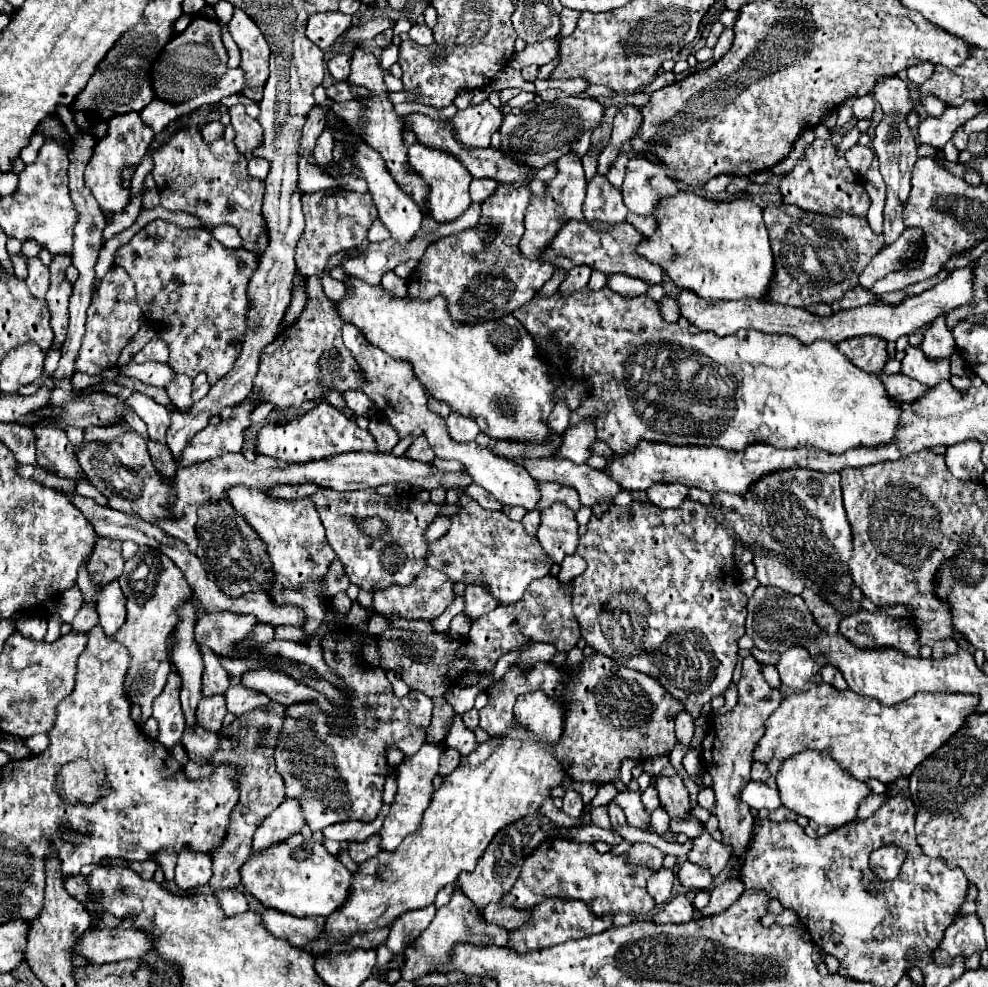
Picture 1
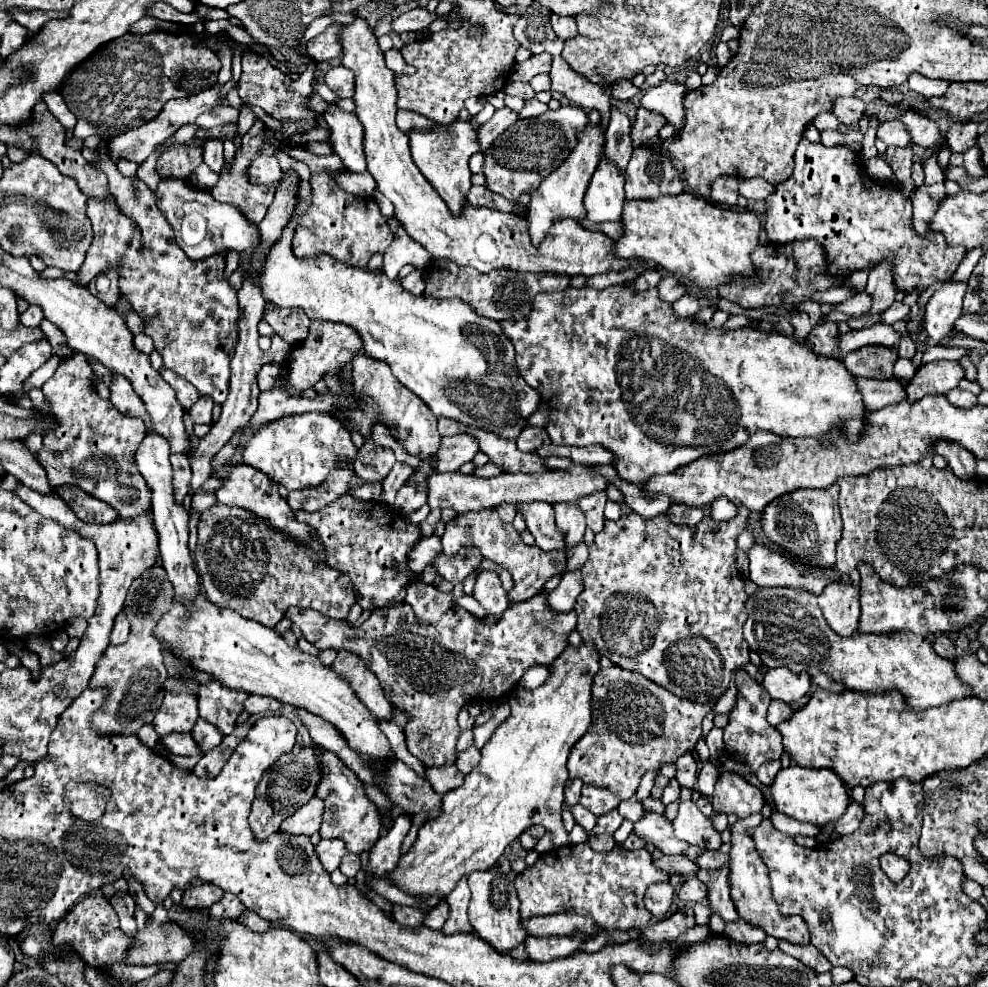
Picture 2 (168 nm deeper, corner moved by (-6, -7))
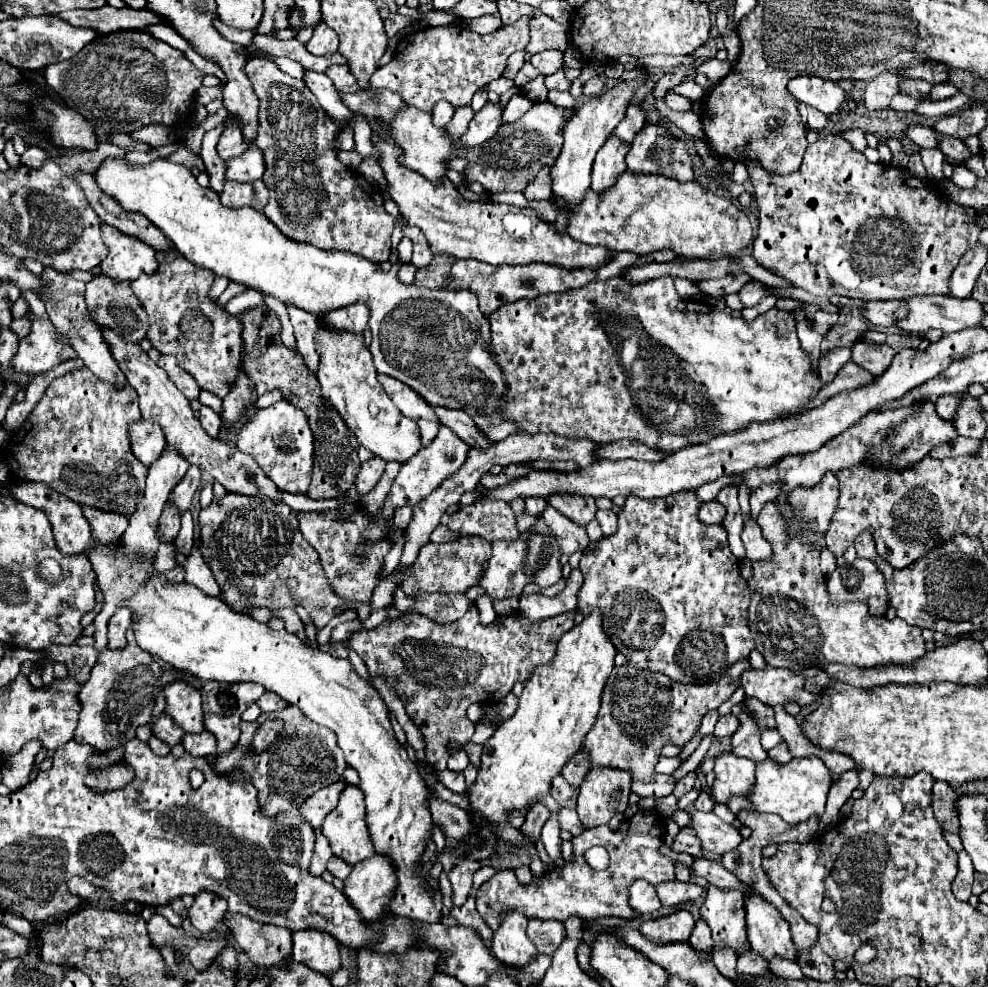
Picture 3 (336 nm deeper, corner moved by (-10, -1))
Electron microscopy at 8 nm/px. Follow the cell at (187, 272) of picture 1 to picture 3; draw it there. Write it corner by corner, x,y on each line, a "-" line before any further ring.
176,249
158,251
156,259
156,273
142,273
130,283
150,319
146,337
162,355
174,355
178,365
182,365
196,379
200,389
224,399
234,385
234,371
238,371
242,321
208,297
214,285
214,273
210,269
202,269
198,265
194,267
194,263
182,257

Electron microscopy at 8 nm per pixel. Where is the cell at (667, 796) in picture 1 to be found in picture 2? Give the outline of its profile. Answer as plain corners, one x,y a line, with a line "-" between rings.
682,801
678,817
674,819
674,835
680,841
698,845
700,849
716,851
722,845
720,833
712,827
712,821
700,813
694,801

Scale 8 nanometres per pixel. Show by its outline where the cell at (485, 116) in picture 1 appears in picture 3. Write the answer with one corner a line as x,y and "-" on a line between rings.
520,93
512,95
512,99
508,101
508,105
504,107
504,113
502,113
502,125
506,123
514,123
516,119
520,119
528,109
532,107
532,101
528,103
528,99

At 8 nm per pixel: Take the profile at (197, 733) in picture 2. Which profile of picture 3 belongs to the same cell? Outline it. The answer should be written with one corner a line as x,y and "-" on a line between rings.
202,731
196,735
184,735
182,745
186,753
194,757
206,757
206,755
216,755
216,741
210,731

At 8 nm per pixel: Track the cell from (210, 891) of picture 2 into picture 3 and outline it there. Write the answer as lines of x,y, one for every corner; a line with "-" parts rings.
200,891
198,895
194,895
194,905
188,909
188,917
198,931
210,933
222,921
226,909
226,899
212,891

